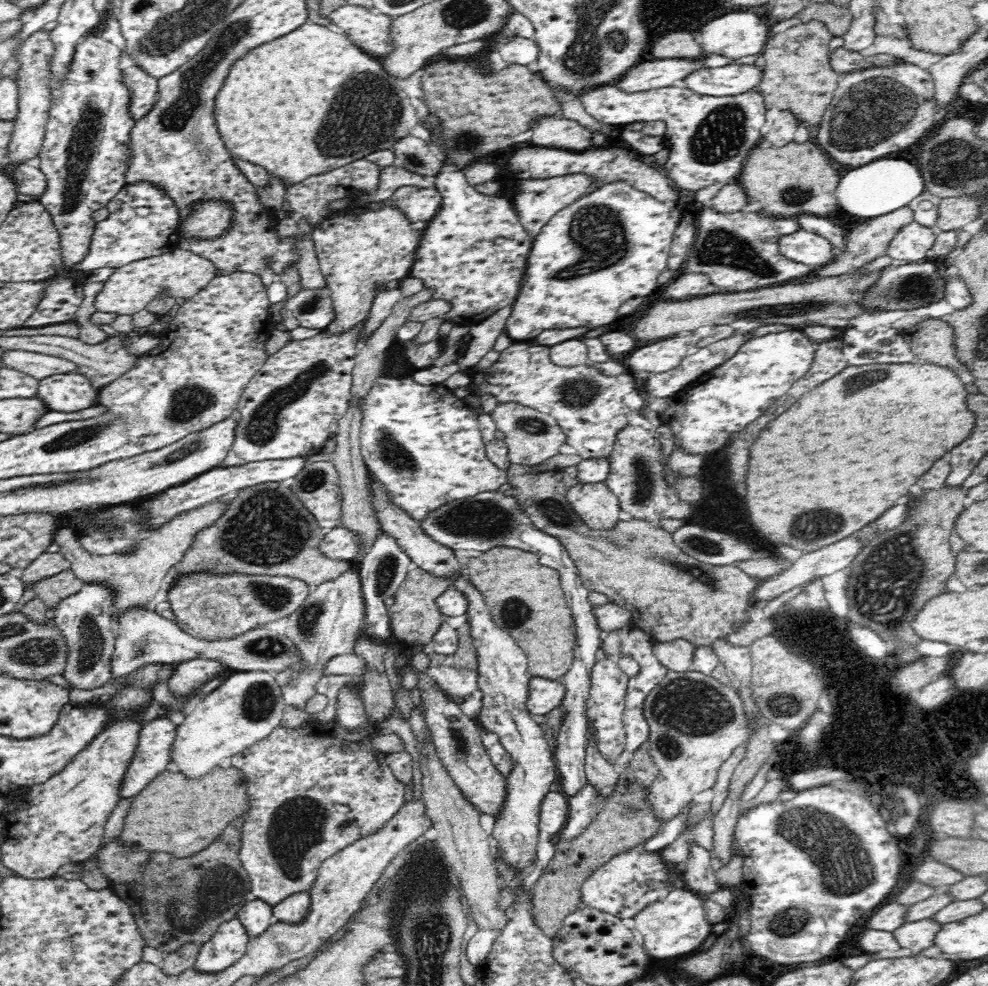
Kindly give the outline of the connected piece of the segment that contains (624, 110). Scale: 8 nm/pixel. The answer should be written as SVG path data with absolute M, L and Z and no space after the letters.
M610 84L589 88L578 95L586 113L606 126L621 125L625 127L636 122L646 123L656 120L666 122L666 134L663 135L663 138L667 161L662 169L668 178L672 178L673 184L678 184L684 190L697 191L710 184L719 182L724 185L737 180L750 151L762 143L760 128L766 122L767 109L763 96L757 91L748 90L748 92L742 92L736 96L708 96L695 93L690 88L668 85L642 92L624 92L623 89Z

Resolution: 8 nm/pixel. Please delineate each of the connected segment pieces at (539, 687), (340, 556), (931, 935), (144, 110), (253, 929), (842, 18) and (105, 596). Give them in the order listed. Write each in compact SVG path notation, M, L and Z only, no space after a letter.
M531 677L527 696L527 709L533 714L548 714L553 708L561 704L565 697L564 681L548 680L546 678Z
M343 526L333 528L320 543L320 552L332 560L352 562L359 551L361 538Z
M924 919L916 922L906 922L892 932L901 948L907 948L913 955L935 946L936 932L940 923L934 919Z
M135 65L123 70L123 83L131 92L129 112L132 119L138 121L151 111L158 100L157 79Z
M252 898L237 912L236 917L238 917L250 938L260 936L272 924L278 922L278 919L274 917L272 908L272 905L260 899Z
M828 1L827 3L820 3L817 11L813 14L799 12L794 17L800 18L802 23L816 19L828 27L828 31L832 33L832 36L842 37L850 28L853 16L849 7L839 7Z
M83 583L80 592L68 598L64 598L56 605L52 613L53 622L60 634L65 638L67 652L67 663L63 672L63 677L68 681L69 688L78 690L94 690L104 686L111 678L111 660L113 657L116 638L114 631L113 616L115 614L114 594L107 584L86 584Z

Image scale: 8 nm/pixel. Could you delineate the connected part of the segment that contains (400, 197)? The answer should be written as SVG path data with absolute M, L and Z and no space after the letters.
M402 186L385 201L352 202L343 210L350 208L355 209L355 212L366 212L369 209L395 206L410 222L420 222L420 220L429 222L439 211L441 200L441 194L434 186L432 188Z

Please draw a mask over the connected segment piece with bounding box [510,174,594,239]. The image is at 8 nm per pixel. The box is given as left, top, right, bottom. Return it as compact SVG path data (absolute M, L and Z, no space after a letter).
M564 174L556 178L540 178L540 180L517 180L516 194L511 198L512 206L519 213L519 221L533 239L540 234L542 227L562 208L586 195L591 186L591 176L587 174Z

